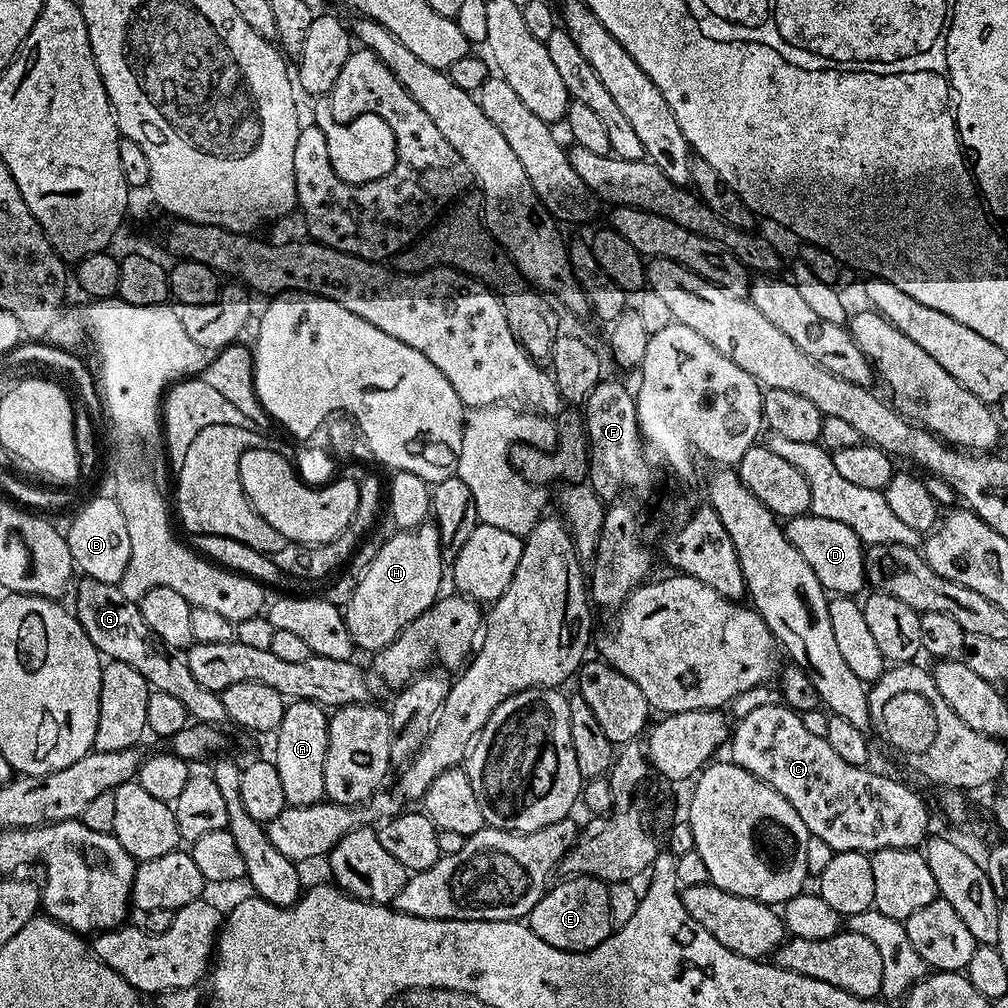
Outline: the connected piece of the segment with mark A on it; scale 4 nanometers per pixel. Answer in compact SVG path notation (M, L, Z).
M293 700L285 707L280 727L274 733L276 756L274 763L282 790L286 794L286 805L293 808L319 804L325 799L326 746L328 745L329 713L323 704L309 700Z

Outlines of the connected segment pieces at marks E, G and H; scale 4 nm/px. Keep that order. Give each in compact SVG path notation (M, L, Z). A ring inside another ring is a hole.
M590 876L564 878L556 883L545 891L534 910L528 913L528 927L538 938L542 938L542 942L563 952L589 952L591 948L597 948L614 931L608 884Z
M87 578L75 581L74 596L75 592L76 621L82 626L82 630L86 630L90 642L94 642L101 657L132 666L134 670L138 670L138 674L142 674L149 689L174 694L174 698L178 698L178 702L186 706L189 717L195 723L222 726L229 721L219 693L201 686L194 678L194 674L190 674L187 659L179 651L169 648L167 644L162 644L156 639L150 626L146 626L137 601L128 600L117 585Z
M425 522L416 528L393 531L393 536L381 543L374 562L357 580L354 590L346 597L342 611L346 629L355 647L375 654L386 647L407 624L414 622L441 595L440 579L445 579L446 565L440 549L440 535L435 523Z

